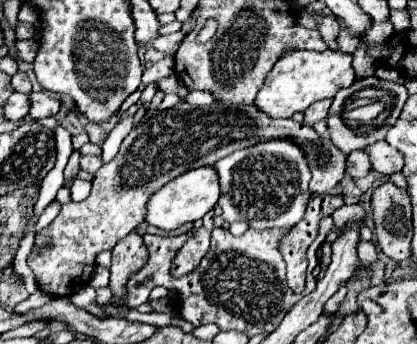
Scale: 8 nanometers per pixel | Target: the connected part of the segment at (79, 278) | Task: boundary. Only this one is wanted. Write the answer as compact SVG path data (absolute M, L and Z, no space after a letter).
M178 103L172 109L160 111L146 123L134 127L122 141L118 155L98 169L92 181L90 197L80 203L64 203L58 217L36 235L36 243L42 233L52 239L50 249L44 249L28 259L40 291L50 297L70 297L86 287L96 267L96 255L102 251L112 251L120 239L142 223L150 195L164 183L190 169L214 165L232 151L278 137L292 139L304 149L312 171L312 193L326 193L342 181L346 171L346 155L338 151L328 137L320 137L312 127L292 119L270 119L252 105L224 107L222 103L212 103L206 107L196 107Z

